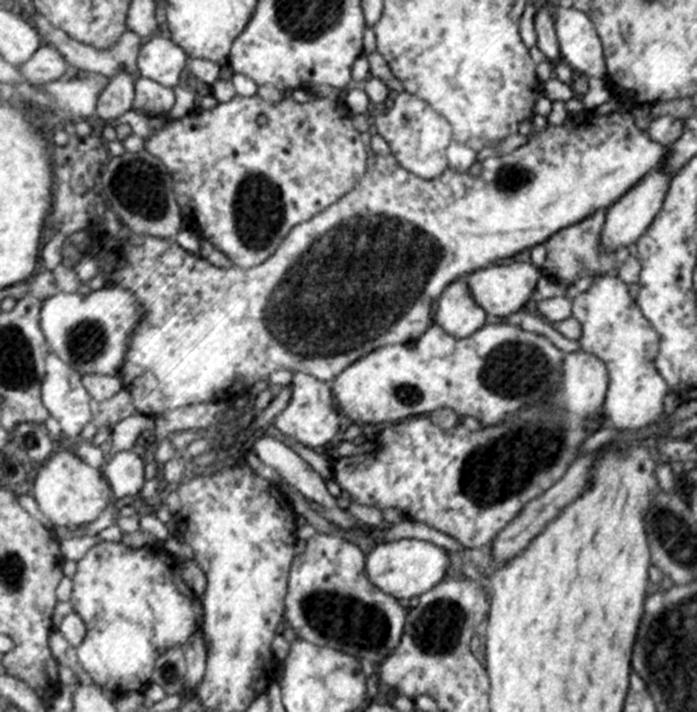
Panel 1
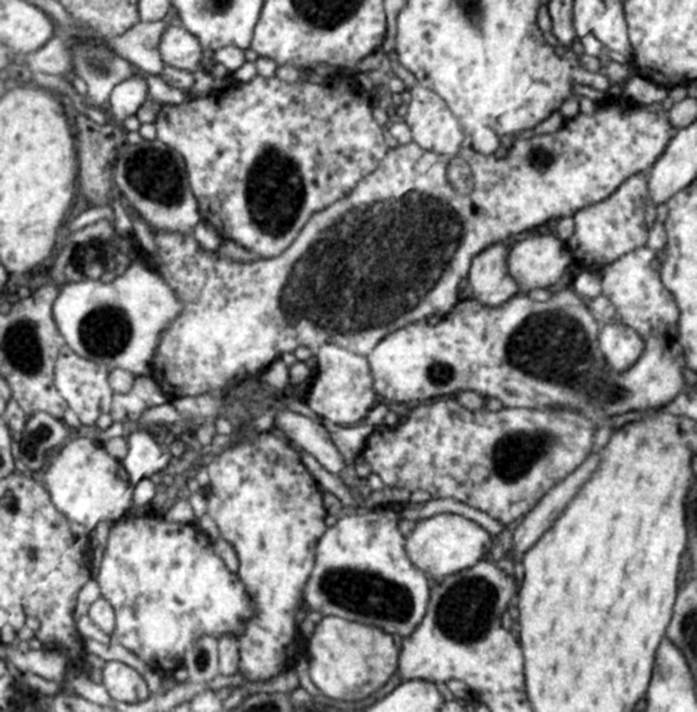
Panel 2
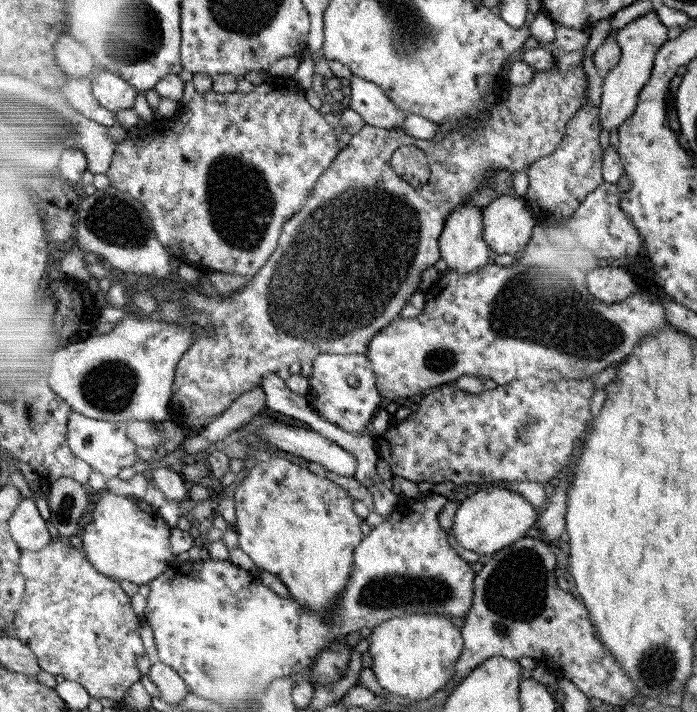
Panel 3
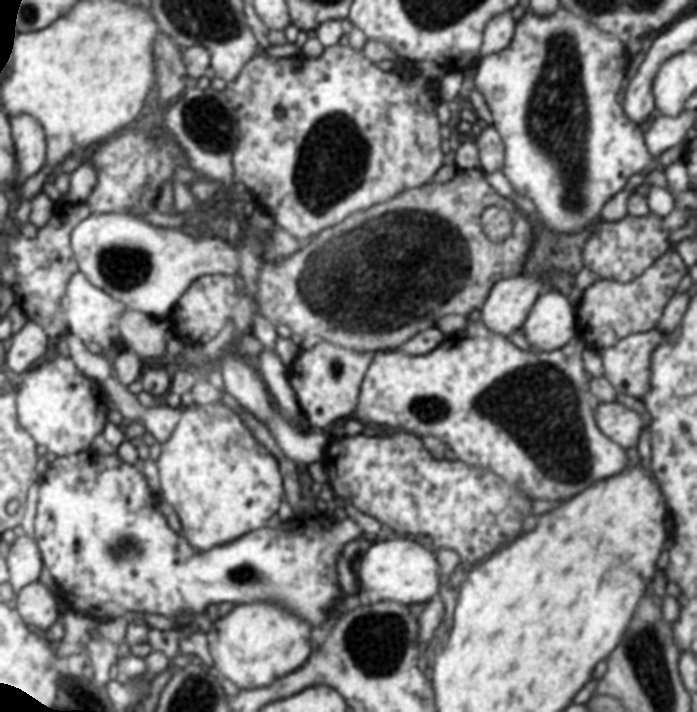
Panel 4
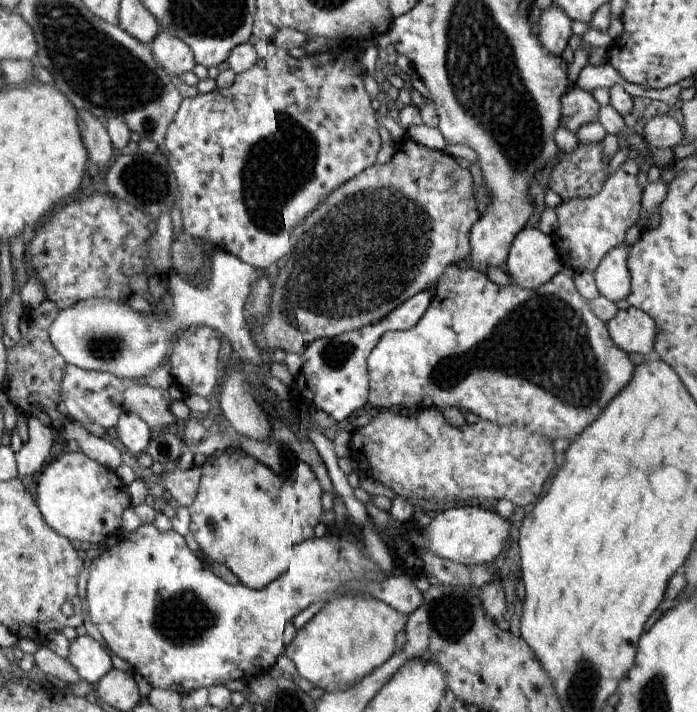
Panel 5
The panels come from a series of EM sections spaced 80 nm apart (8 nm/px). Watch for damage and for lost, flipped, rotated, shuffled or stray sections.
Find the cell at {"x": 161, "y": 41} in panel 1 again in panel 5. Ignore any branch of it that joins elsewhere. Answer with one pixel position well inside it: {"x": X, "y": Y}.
{"x": 176, "y": 57}

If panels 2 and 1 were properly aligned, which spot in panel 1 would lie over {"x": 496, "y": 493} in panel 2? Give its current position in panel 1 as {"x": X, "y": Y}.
{"x": 465, "y": 516}

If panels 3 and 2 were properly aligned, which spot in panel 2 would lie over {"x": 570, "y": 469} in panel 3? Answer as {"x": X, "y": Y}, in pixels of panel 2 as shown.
{"x": 542, "y": 513}

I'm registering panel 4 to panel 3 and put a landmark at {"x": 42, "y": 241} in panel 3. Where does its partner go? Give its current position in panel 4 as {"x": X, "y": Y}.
{"x": 139, "y": 104}

